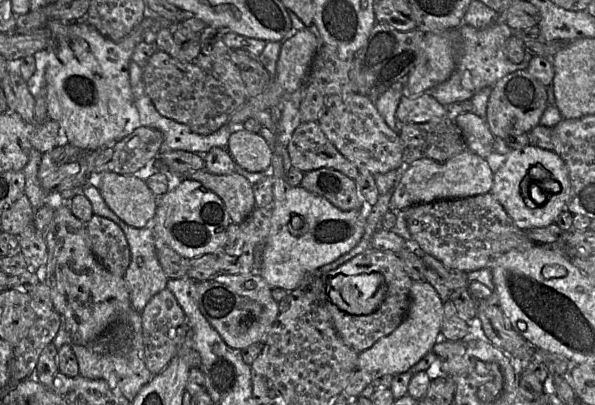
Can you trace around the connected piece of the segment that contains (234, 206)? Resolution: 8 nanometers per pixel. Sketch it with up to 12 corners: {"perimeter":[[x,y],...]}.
{"perimeter":[[203,169],[179,175],[198,181],[224,202],[232,223],[255,208],[253,185],[237,173]]}

